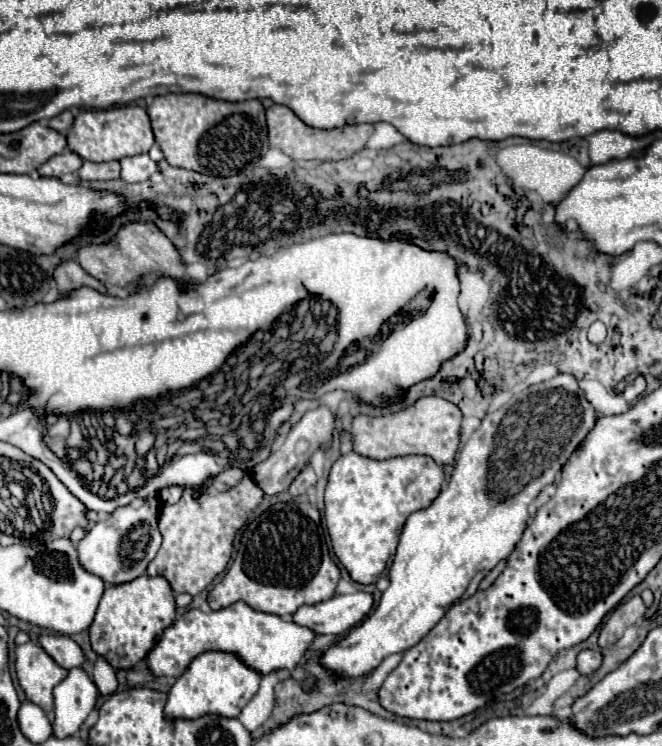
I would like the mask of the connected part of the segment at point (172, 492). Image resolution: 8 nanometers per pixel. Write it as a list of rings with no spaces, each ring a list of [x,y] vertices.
[[[168,486],[168,488],[160,490],[162,504],[174,504],[174,502],[180,500],[180,496],[182,496],[182,488],[180,486]]]

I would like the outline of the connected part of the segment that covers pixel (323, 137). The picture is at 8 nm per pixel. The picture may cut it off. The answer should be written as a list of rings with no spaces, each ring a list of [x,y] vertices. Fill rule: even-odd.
[[[272,104],[266,110],[266,118],[268,118],[270,146],[282,150],[284,154],[288,154],[294,160],[328,160],[328,162],[336,162],[336,160],[350,158],[366,146],[368,138],[374,132],[372,124],[354,124],[354,126],[344,126],[344,128],[334,128],[334,130],[318,130],[318,128],[312,128],[312,126],[304,124],[288,106],[280,106],[280,104]]]

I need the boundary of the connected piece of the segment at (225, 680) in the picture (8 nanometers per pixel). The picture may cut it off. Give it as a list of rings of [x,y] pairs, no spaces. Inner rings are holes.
[[[218,650],[202,652],[170,688],[164,712],[168,718],[200,718],[204,714],[236,718],[244,704],[248,704],[248,700],[252,700],[252,696],[258,692],[260,680],[260,672],[248,668],[236,654]]]

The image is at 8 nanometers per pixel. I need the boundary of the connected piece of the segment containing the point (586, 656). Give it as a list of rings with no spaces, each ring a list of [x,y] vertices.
[[[582,650],[580,654],[578,654],[578,670],[580,670],[580,674],[592,674],[592,672],[596,672],[598,668],[600,668],[600,664],[602,664],[602,654],[598,652],[598,650]]]

